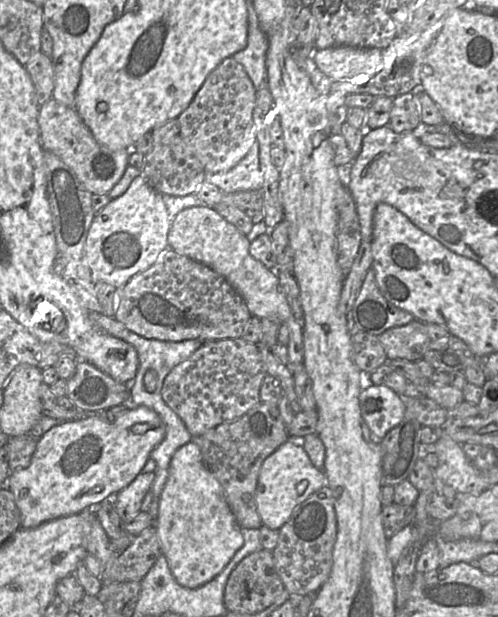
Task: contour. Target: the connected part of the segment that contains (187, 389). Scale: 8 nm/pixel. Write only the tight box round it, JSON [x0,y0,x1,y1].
[161,338,267,438]

